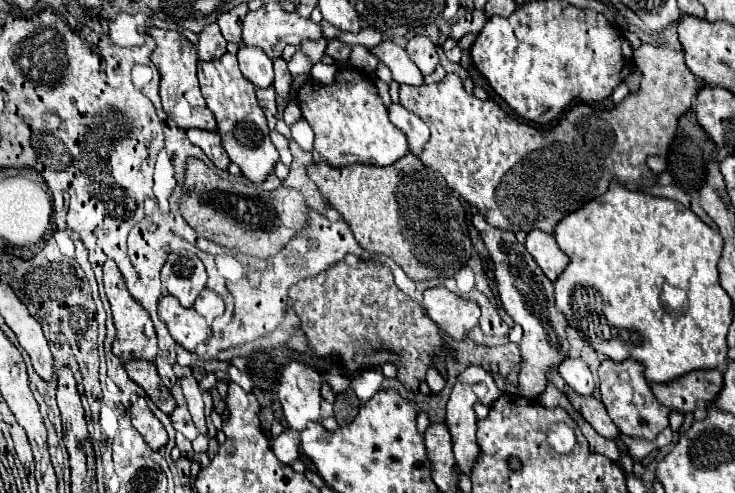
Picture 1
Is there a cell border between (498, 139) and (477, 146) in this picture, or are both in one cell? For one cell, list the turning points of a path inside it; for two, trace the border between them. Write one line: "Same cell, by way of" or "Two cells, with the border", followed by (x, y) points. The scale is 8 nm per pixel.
Same cell, by way of (487, 139)

